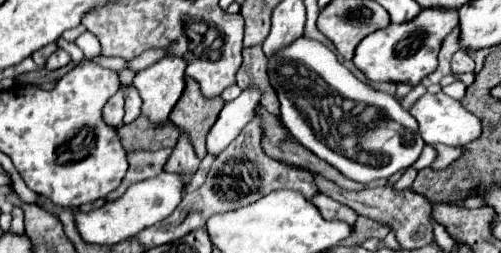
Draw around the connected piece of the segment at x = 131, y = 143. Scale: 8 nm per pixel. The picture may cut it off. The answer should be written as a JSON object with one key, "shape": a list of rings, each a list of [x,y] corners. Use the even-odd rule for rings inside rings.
{"shape":[[[139,116],[135,124],[119,126],[121,144],[127,152],[131,150],[159,150],[159,148],[173,148],[179,140],[179,130],[169,122],[161,124],[161,128],[153,128],[145,116]]]}

